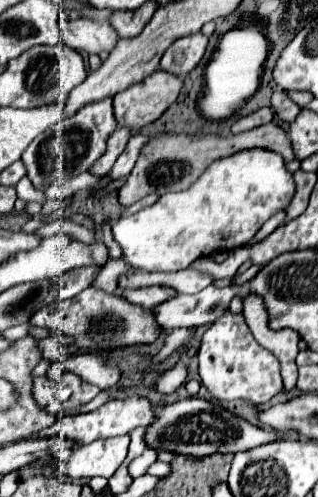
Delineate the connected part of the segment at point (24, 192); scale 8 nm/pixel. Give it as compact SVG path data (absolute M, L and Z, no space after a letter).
M24 175L24 177L18 181L16 191L18 191L18 197L22 197L22 199L26 199L26 201L40 201L40 203L44 203L44 195L34 189L32 181L28 179L28 175Z

